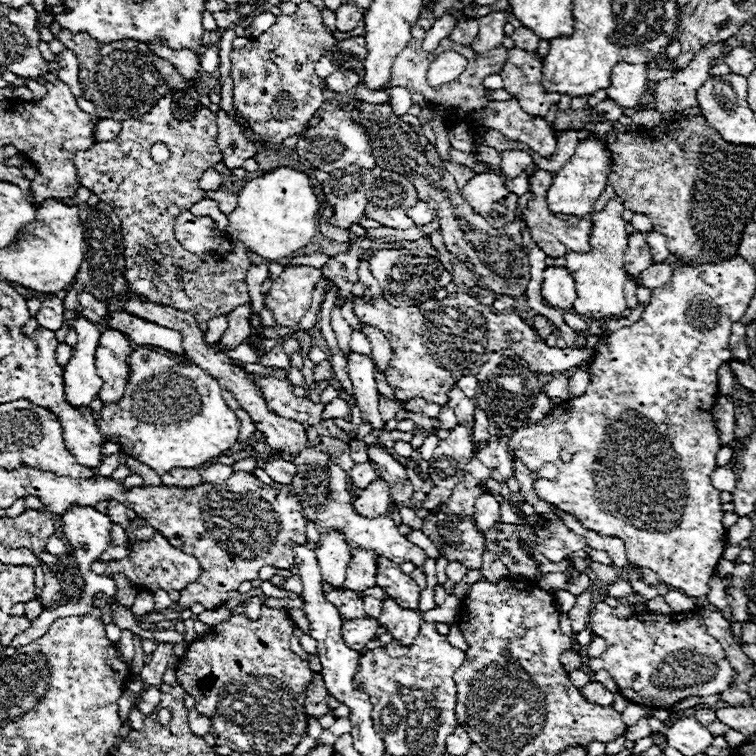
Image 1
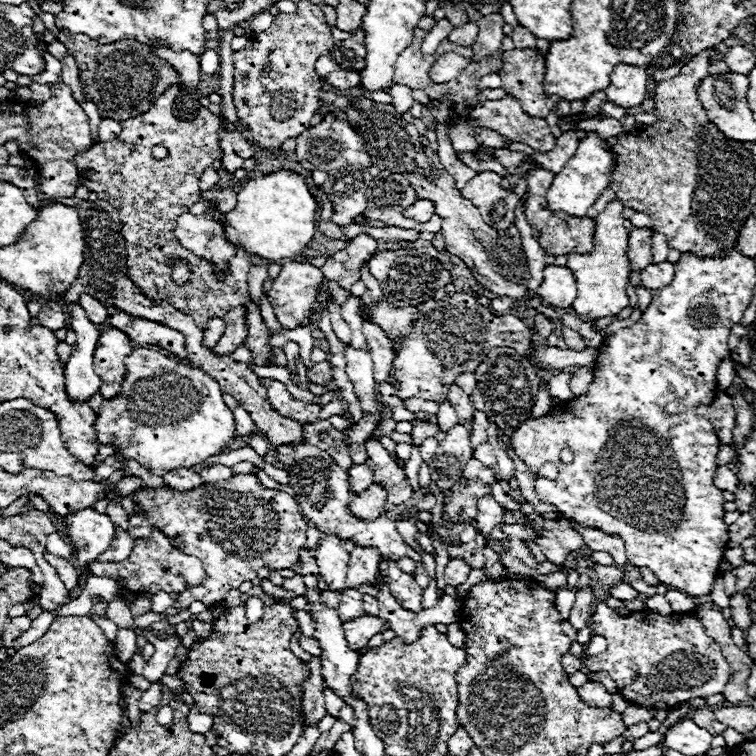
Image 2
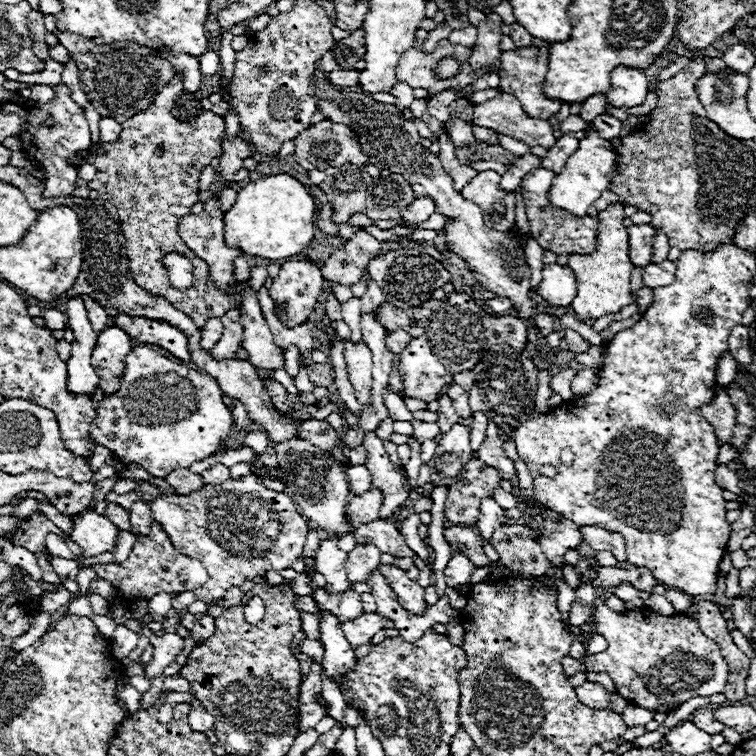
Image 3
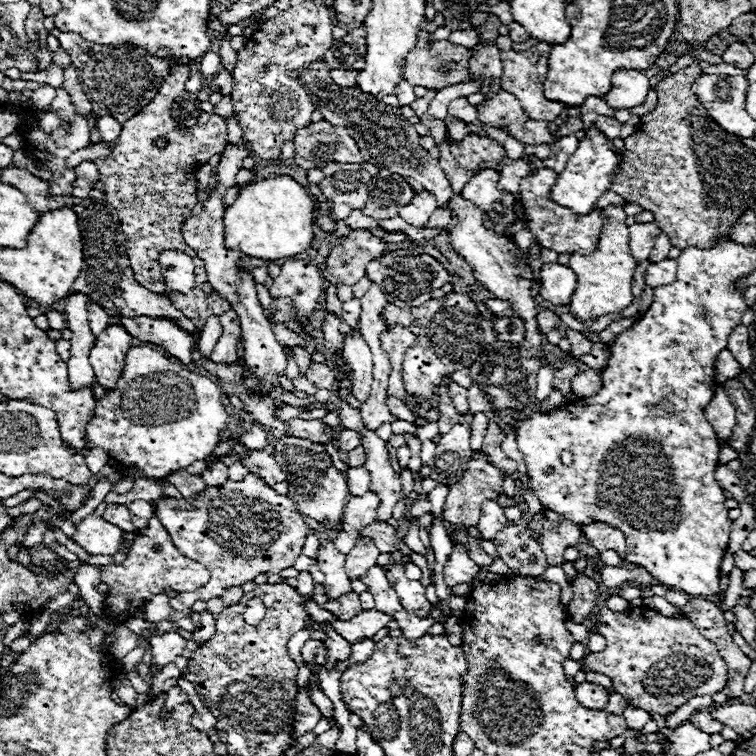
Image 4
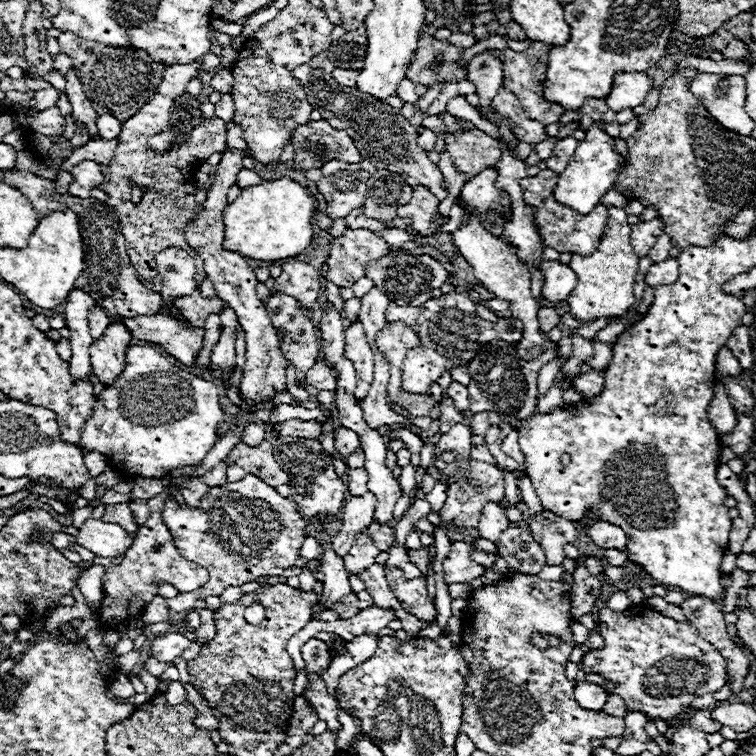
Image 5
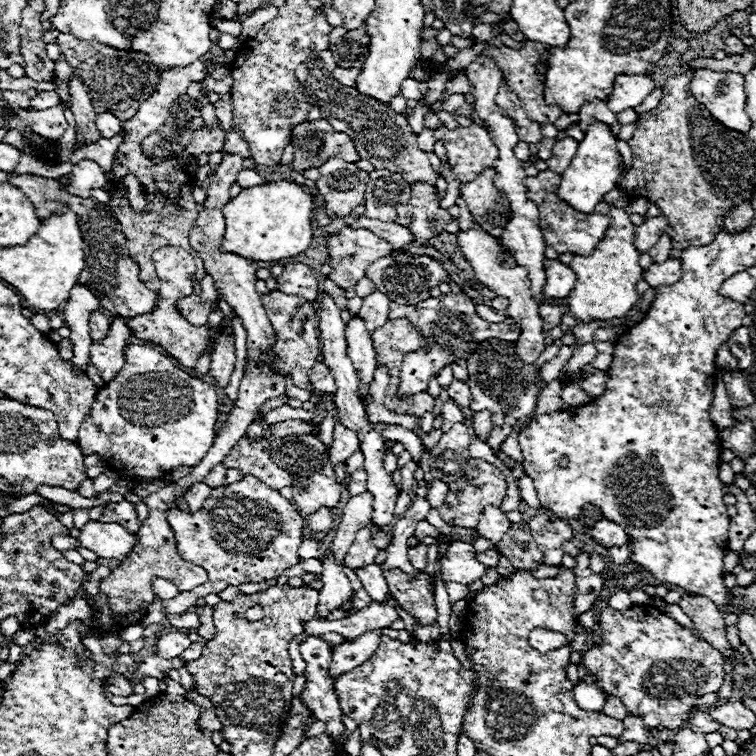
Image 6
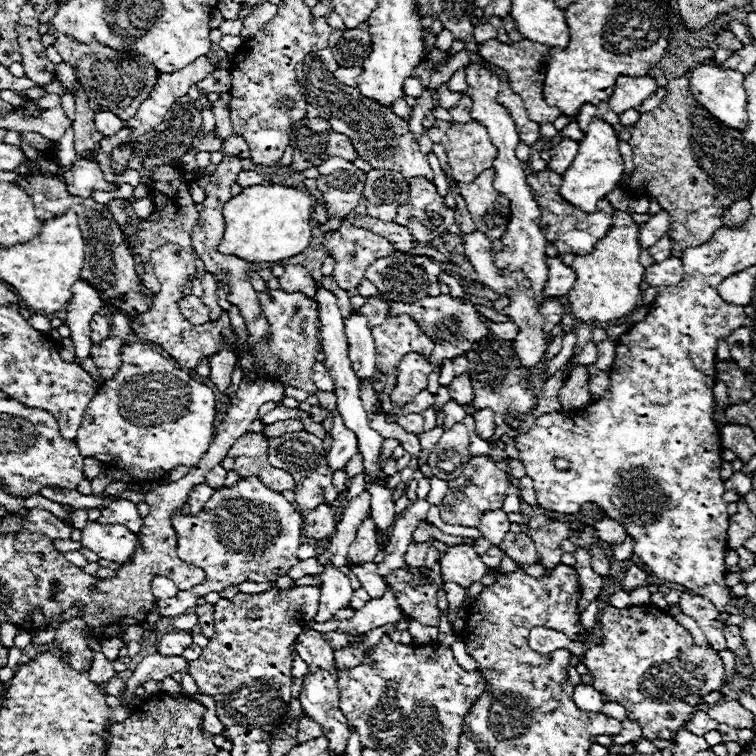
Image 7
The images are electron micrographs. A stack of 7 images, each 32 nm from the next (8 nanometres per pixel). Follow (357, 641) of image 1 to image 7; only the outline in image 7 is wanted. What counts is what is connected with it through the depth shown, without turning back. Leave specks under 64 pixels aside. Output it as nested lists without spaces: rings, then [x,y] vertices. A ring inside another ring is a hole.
[[[388,588],[388,592],[376,600],[372,598],[364,608],[356,610],[352,618],[348,620],[330,620],[330,622],[308,622],[308,626],[316,632],[332,632],[332,630],[340,630],[340,632],[346,632],[350,636],[358,636],[358,634],[364,634],[364,632],[370,632],[374,628],[380,628],[380,626],[386,626],[390,622],[398,622],[402,618],[400,614],[400,606],[394,598],[394,592]]]

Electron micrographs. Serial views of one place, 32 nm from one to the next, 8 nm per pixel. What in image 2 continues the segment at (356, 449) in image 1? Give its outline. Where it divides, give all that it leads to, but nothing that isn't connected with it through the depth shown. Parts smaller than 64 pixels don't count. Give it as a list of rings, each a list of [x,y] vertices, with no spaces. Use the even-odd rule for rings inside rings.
[[[350,444],[350,458],[354,464],[364,464],[366,462],[366,444]]]

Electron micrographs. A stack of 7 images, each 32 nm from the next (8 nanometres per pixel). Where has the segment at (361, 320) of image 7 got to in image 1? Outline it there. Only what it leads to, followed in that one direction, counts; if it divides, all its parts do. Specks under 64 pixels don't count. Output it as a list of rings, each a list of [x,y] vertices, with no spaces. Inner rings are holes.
[[[352,352],[346,372],[352,380],[352,390],[354,390],[354,398],[358,402],[362,420],[372,424],[372,430],[382,430],[384,428],[384,420],[378,412],[378,390],[376,390],[376,382],[374,382],[374,362],[366,356],[360,356],[356,352]]]

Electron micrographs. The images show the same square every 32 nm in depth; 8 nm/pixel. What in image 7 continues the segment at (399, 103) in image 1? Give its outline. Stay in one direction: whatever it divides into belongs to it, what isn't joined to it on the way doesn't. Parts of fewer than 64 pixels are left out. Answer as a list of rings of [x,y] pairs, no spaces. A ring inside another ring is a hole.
[[[406,78],[404,80],[404,96],[412,96],[412,98],[420,98],[422,96],[422,82],[418,78]]]

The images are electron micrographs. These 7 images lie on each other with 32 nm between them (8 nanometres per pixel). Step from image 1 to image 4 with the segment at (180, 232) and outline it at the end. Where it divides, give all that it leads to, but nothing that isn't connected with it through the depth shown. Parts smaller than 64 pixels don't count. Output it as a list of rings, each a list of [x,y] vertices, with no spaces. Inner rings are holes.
[[[226,142],[224,152],[222,152],[222,160],[216,166],[216,176],[218,176],[218,186],[216,190],[212,190],[210,198],[204,202],[204,210],[200,214],[186,218],[184,226],[182,226],[182,238],[184,242],[196,252],[198,258],[202,258],[206,262],[206,272],[208,272],[208,280],[214,286],[216,292],[220,292],[222,296],[228,296],[228,300],[232,300],[232,308],[238,312],[240,316],[240,324],[242,324],[242,338],[244,338],[244,360],[246,364],[252,368],[254,378],[246,380],[248,388],[254,386],[254,382],[260,382],[260,390],[262,392],[270,392],[272,386],[278,384],[276,374],[284,372],[286,368],[286,354],[284,348],[276,342],[274,332],[270,328],[268,318],[264,316],[264,310],[256,298],[256,288],[254,288],[254,280],[250,276],[250,272],[246,276],[238,274],[236,268],[236,260],[240,260],[240,252],[236,250],[228,250],[224,246],[224,208],[222,208],[222,196],[224,192],[234,186],[234,176],[238,174],[238,170],[242,168],[242,160],[250,156],[248,146],[234,146],[230,142]]]

